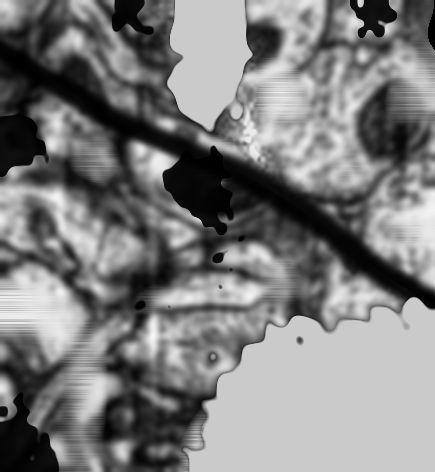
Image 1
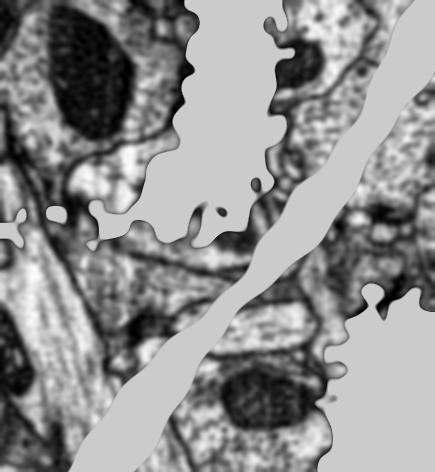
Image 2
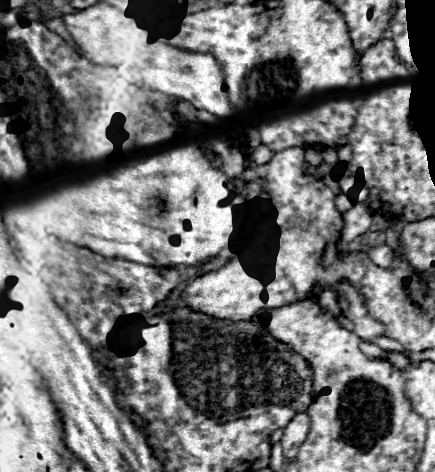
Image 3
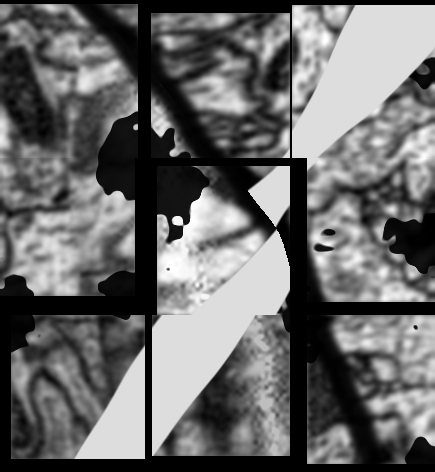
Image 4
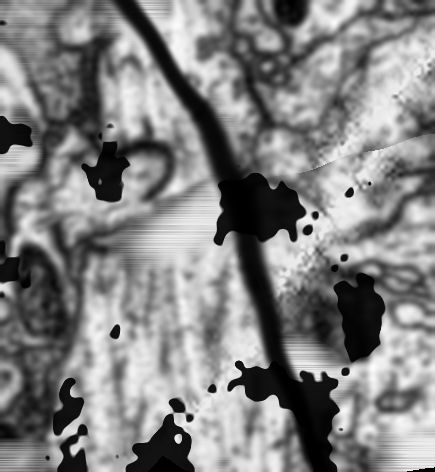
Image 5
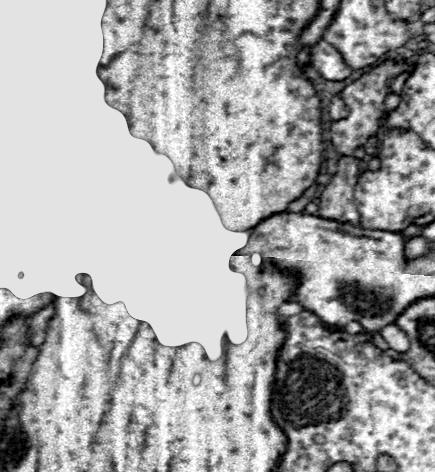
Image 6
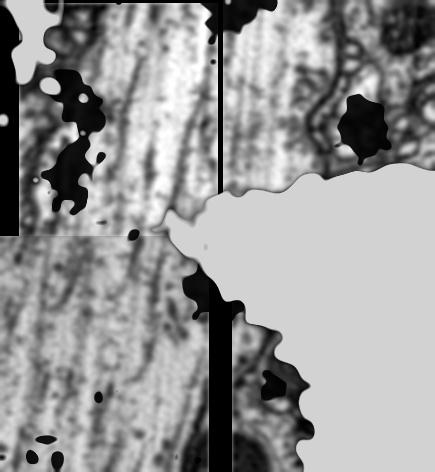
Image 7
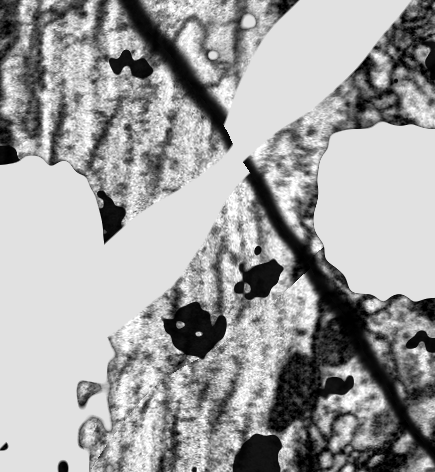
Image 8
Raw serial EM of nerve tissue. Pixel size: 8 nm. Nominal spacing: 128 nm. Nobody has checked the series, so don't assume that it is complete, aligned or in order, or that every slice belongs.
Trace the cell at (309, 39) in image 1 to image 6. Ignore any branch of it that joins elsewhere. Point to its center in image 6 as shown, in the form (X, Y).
(362, 30)

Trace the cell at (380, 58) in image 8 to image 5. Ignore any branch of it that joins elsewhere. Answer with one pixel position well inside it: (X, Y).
(247, 21)

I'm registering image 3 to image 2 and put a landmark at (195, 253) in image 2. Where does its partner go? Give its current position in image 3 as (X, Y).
(163, 239)

